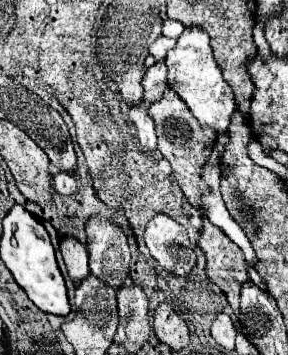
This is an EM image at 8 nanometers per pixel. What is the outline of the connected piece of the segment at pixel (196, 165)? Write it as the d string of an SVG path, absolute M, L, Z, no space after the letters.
M166 88L162 100L150 104L148 114L156 122L158 148L162 152L162 156L172 164L172 172L174 172L174 178L176 178L180 190L184 192L186 200L194 208L198 208L198 198L200 198L202 190L206 190L206 186L202 186L200 172L202 172L206 158L210 156L210 152L216 144L216 130L206 130L206 128L198 126L198 120L192 116L186 102L178 94L174 94L172 88Z

